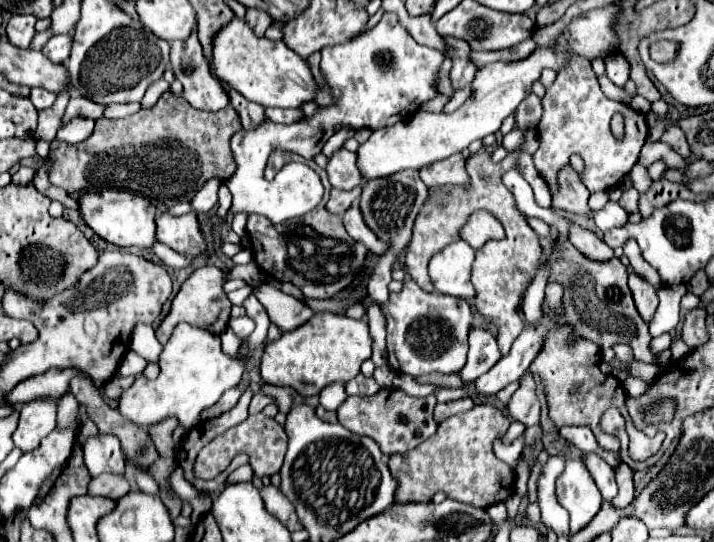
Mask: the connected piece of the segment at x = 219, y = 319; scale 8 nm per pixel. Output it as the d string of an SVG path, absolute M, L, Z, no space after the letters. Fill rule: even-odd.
M201 267L201 269L193 271L193 275L181 285L179 293L175 295L175 299L171 303L171 311L165 315L161 325L155 329L157 341L161 345L165 345L179 321L207 329L209 333L215 333L215 335L223 333L229 323L229 315L231 315L231 301L227 299L227 293L223 291L223 283L227 281L227 275L229 273L219 267Z

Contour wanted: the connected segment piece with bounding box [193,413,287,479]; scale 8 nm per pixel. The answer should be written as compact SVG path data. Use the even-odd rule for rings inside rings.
M263 413L259 415L251 415L245 423L221 433L219 437L215 437L211 443L207 443L201 453L195 459L195 477L199 479L213 479L217 477L221 471L227 469L227 465L231 463L231 459L237 453L247 453L251 457L251 467L253 471L263 477L263 475L273 475L281 469L283 465L283 457L285 457L285 449L287 449L287 435L285 429L271 417L265 417Z

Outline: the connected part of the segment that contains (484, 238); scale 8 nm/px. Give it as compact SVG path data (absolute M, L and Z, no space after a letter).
M477 211L469 215L467 225L463 225L461 229L461 239L467 241L473 249L479 249L491 239L503 239L503 237L505 237L503 225L497 221L497 217L485 211Z

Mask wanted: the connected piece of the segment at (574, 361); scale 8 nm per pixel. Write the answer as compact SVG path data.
M561 327L555 333L549 335L545 341L541 353L535 357L533 365L529 367L531 375L539 375L541 383L545 385L547 405L549 405L549 419L555 423L555 427L563 425L589 425L595 433L597 443L603 449L617 451L619 443L617 437L607 435L601 431L601 415L603 411L611 409L613 405L625 405L625 389L621 381L613 375L605 375L599 369L601 363L601 349L589 339L579 339L569 343L573 333L573 327Z

